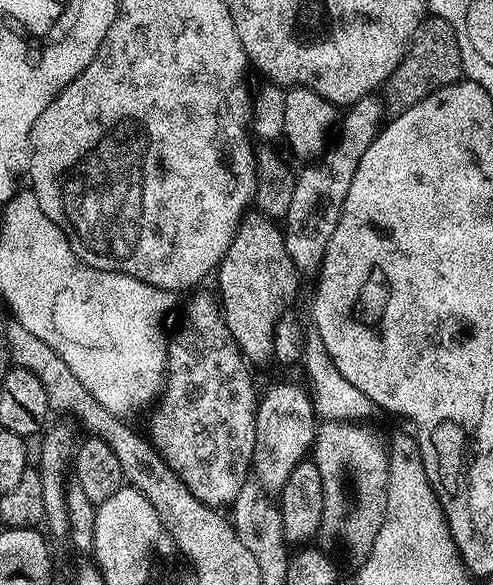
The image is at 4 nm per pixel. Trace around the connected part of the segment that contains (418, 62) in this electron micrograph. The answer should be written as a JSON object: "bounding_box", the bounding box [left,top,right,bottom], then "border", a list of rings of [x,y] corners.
{"bounding_box":[380,16,462,115],"border":[[[427,16],[416,28],[406,55],[402,57],[392,76],[388,76],[385,86],[381,87],[380,102],[387,115],[403,114],[408,108],[412,108],[412,104],[424,100],[424,96],[459,81],[462,77],[460,44],[456,40],[452,24],[448,24],[448,20],[443,18]]]}

